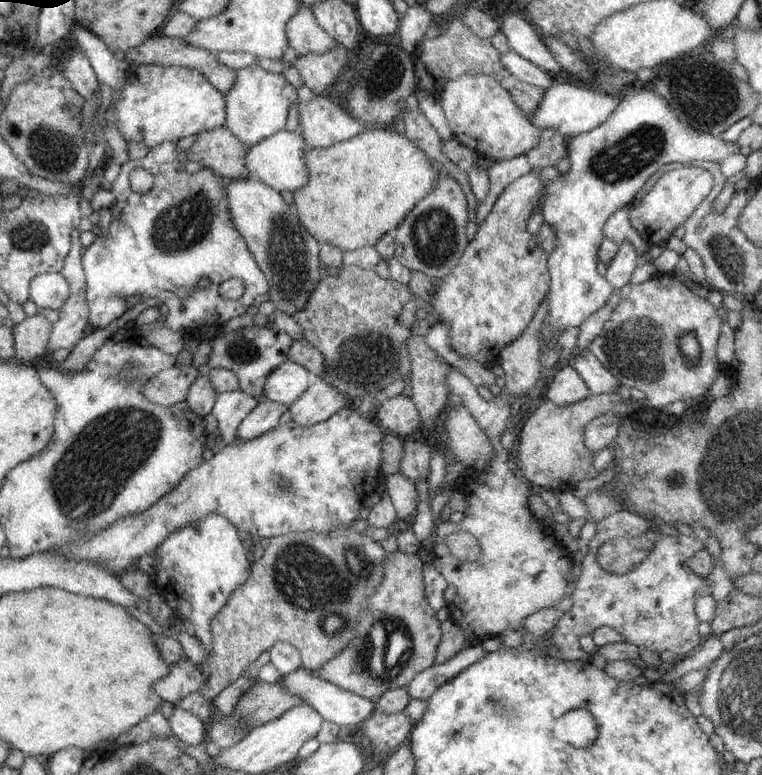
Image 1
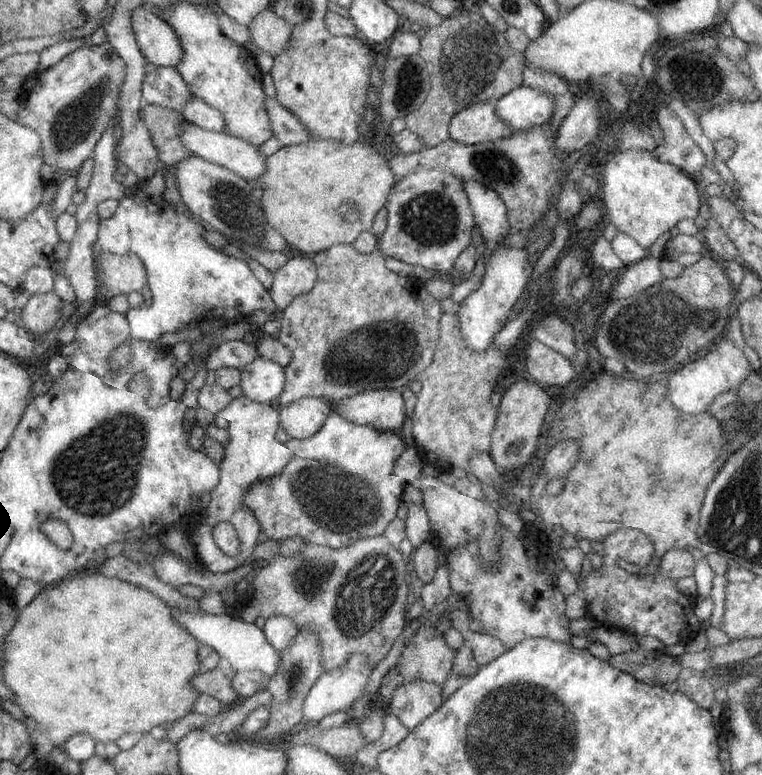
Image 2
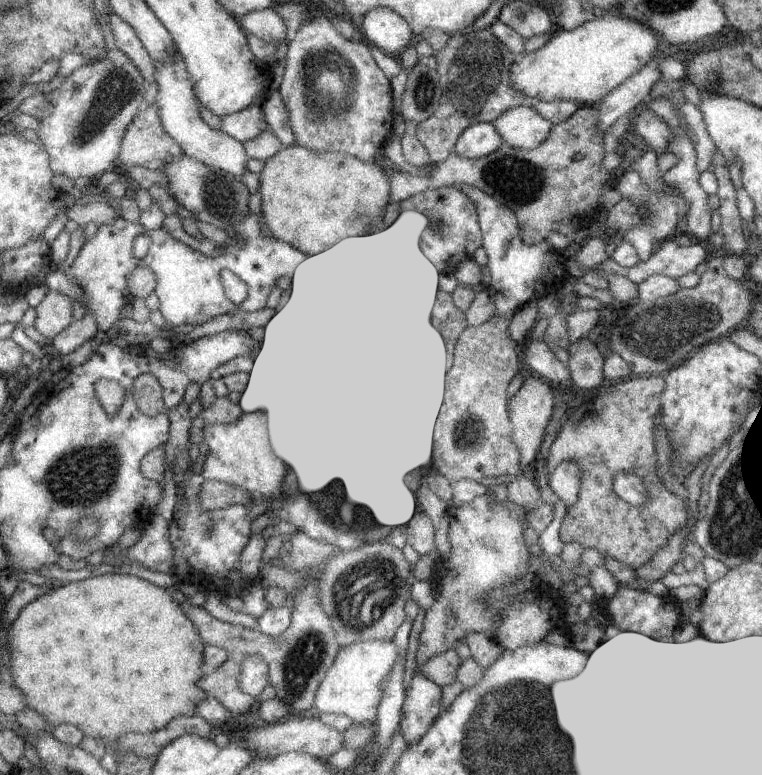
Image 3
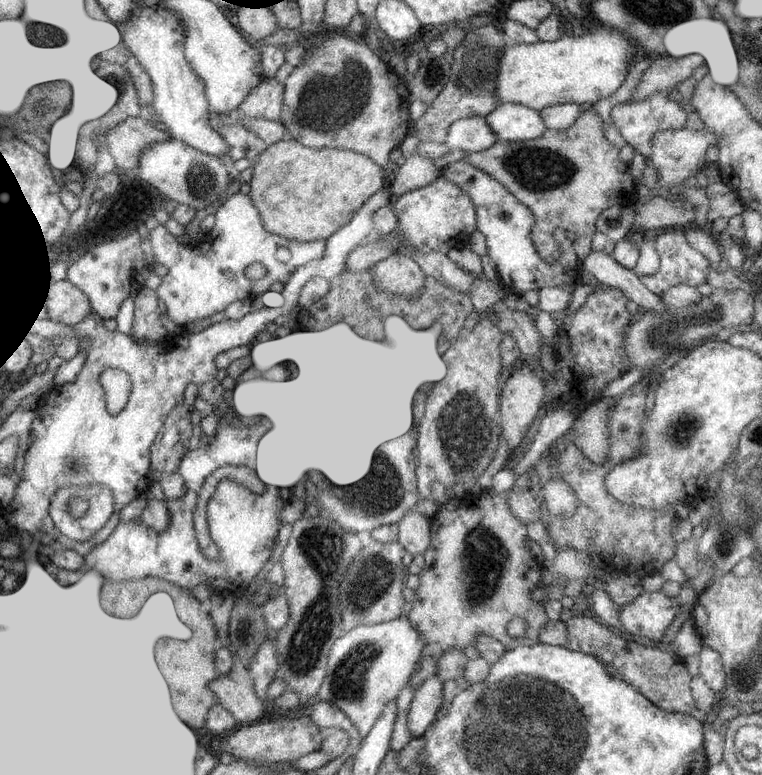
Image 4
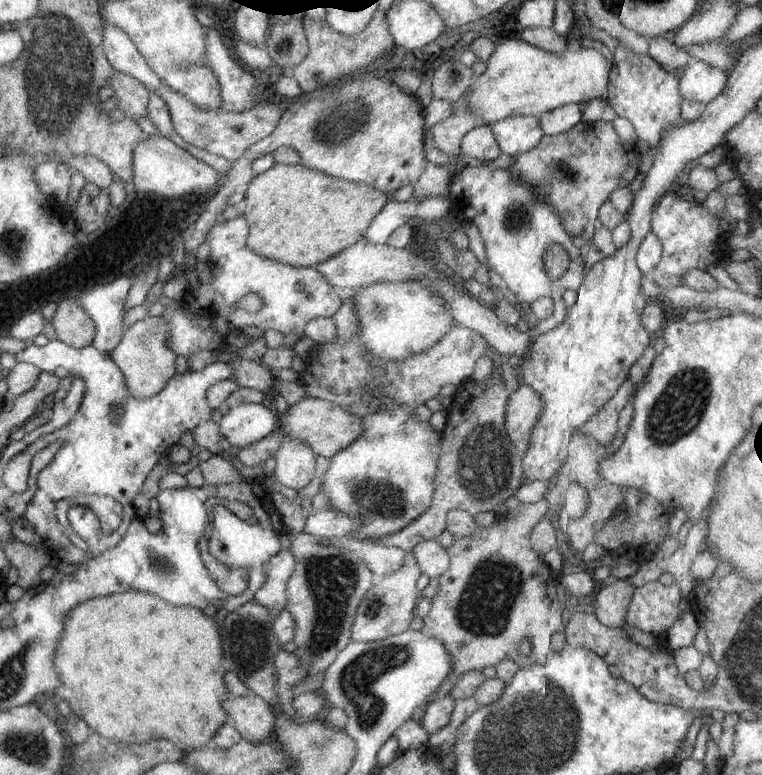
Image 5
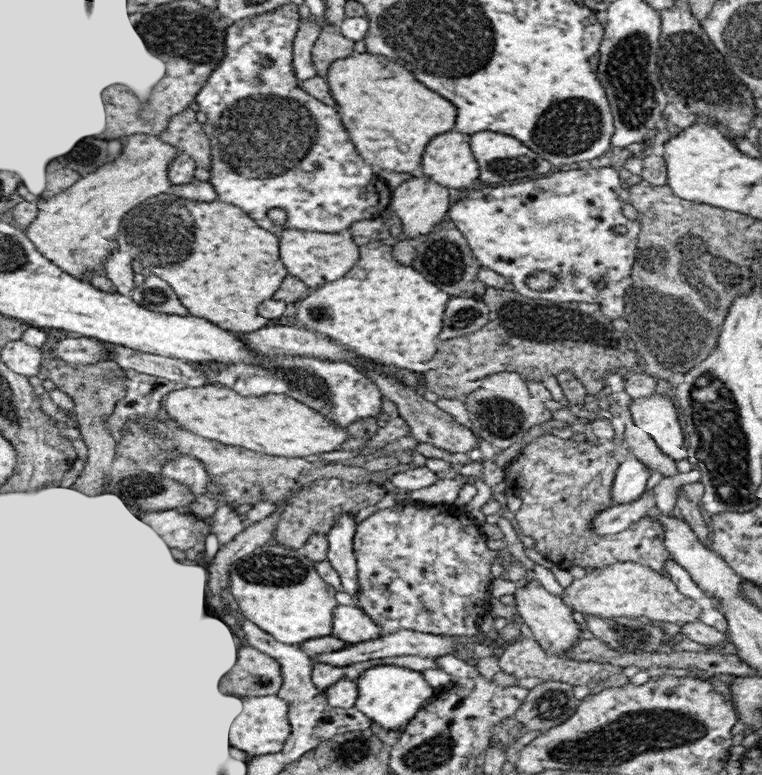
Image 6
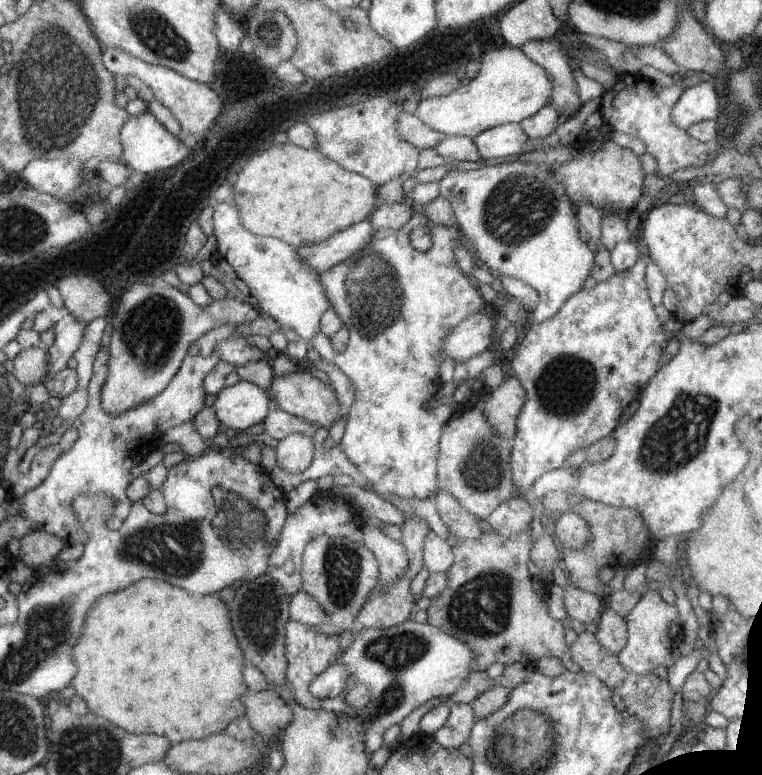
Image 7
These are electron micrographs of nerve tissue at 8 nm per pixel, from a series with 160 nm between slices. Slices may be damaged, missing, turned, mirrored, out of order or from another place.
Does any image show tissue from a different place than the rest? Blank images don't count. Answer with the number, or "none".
6

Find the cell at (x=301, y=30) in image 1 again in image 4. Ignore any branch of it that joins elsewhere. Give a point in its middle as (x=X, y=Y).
(x=253, y=18)

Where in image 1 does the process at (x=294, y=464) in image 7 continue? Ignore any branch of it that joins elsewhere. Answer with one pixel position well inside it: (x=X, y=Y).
(x=321, y=402)

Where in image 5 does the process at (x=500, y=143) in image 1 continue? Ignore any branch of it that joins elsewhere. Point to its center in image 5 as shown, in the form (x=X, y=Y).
(x=481, y=143)

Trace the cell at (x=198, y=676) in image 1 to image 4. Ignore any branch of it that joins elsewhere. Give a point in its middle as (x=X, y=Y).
(x=237, y=691)

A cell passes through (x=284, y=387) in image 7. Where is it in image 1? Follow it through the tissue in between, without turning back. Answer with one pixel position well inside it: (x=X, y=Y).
(x=399, y=415)

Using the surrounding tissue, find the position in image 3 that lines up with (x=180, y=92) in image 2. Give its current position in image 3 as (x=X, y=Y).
(x=187, y=100)

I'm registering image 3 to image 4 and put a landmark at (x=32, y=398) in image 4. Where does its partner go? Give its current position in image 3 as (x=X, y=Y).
(x=32, y=405)

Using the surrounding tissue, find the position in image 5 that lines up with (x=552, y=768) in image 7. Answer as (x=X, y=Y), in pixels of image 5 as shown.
(x=557, y=752)

